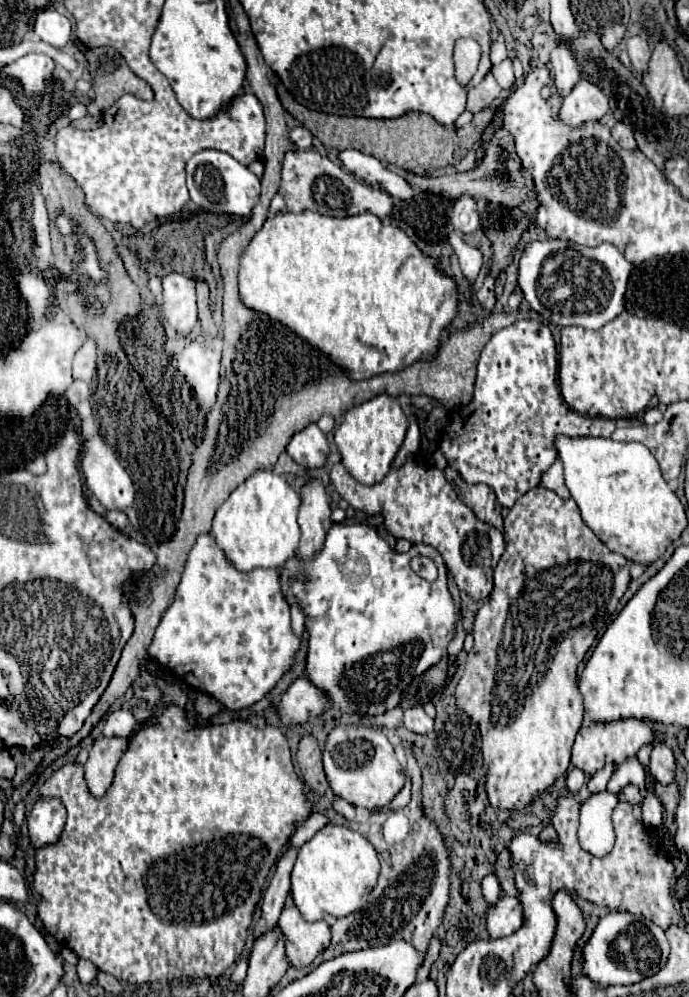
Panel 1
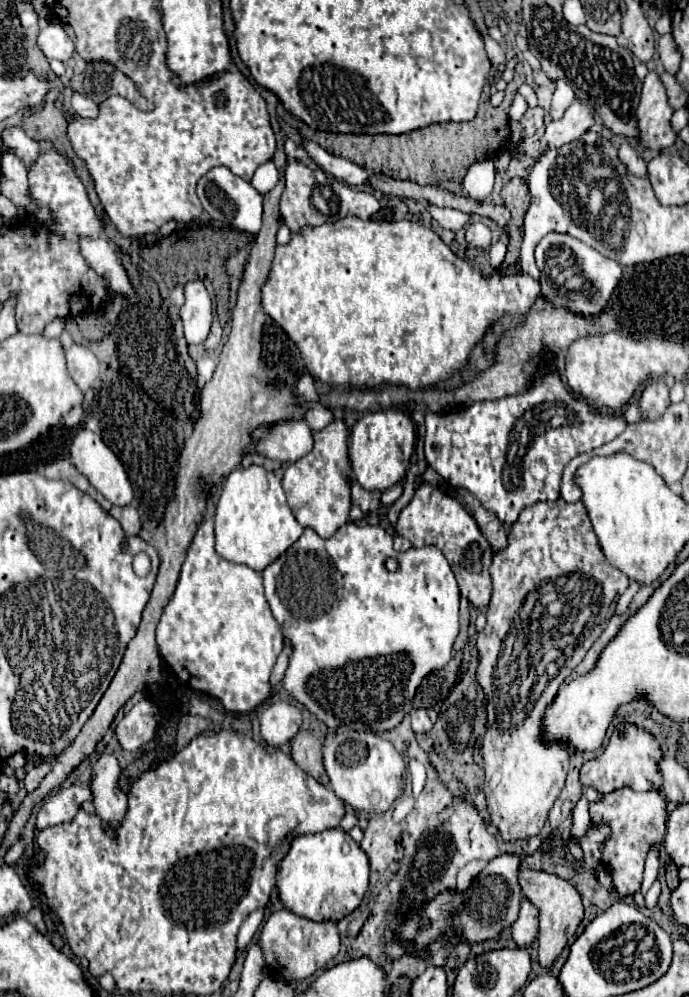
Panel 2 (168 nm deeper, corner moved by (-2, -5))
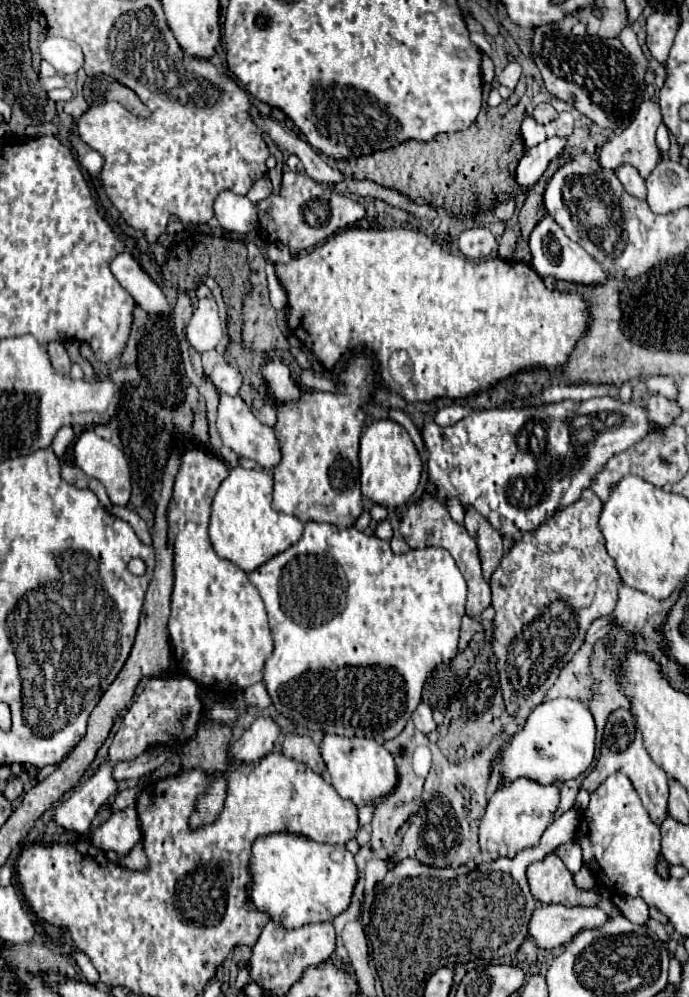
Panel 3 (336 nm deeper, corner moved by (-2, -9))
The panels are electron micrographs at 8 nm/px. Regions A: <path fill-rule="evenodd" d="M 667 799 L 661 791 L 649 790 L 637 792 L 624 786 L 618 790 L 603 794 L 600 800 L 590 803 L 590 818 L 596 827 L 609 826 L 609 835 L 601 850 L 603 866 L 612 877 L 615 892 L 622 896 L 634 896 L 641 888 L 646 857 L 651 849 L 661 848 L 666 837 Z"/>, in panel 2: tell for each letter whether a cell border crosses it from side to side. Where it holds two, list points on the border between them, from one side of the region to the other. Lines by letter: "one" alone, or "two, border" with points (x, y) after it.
A: one

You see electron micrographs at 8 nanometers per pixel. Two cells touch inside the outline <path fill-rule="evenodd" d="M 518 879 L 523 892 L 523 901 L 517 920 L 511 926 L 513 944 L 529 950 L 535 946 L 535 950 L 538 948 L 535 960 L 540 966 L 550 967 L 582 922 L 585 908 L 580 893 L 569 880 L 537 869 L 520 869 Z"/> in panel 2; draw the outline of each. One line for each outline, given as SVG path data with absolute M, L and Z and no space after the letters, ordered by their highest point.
M520 869L518 879L523 897L528 898L539 910L539 933L535 946L535 950L538 948L538 956L535 954L535 960L540 966L550 967L582 922L585 908L580 893L569 880L537 869Z
M523 897L517 920L511 926L513 944L519 948L532 950L536 946L538 933L539 910L528 898Z

